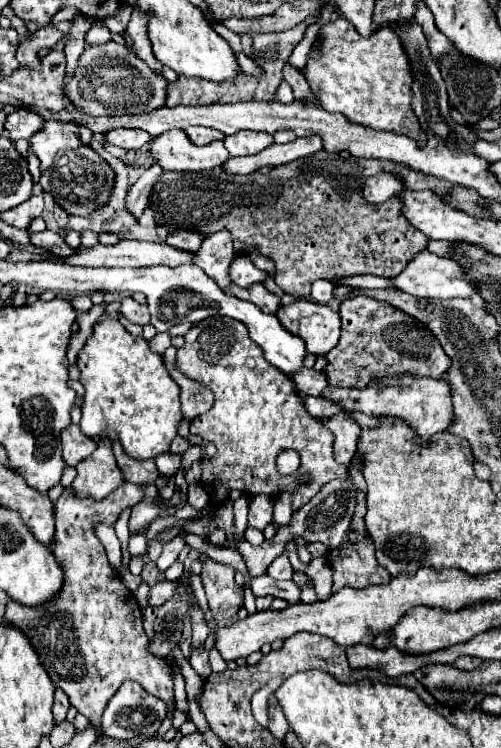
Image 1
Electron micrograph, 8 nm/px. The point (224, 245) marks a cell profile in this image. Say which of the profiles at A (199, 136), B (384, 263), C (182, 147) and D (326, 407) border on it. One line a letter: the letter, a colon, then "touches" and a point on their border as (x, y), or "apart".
A: apart
B: touches (230, 238)
C: apart
D: apart

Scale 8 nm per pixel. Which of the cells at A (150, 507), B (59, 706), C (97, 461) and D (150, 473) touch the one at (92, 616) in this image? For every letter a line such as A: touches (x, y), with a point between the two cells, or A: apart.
A: touches (141, 498)
B: touches (65, 694)
C: touches (94, 497)
D: touches (132, 482)

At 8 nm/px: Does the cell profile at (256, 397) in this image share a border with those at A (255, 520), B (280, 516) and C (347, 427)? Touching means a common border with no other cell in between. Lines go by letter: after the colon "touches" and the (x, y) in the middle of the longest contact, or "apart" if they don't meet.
A: touches (263, 494)
B: touches (291, 498)
C: touches (332, 443)

